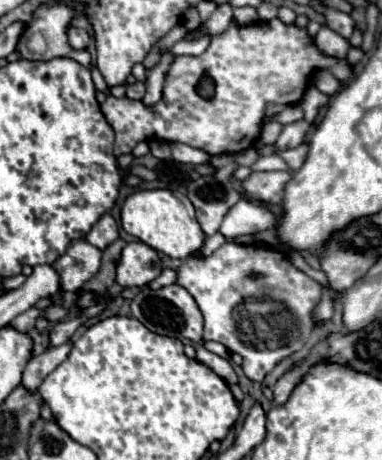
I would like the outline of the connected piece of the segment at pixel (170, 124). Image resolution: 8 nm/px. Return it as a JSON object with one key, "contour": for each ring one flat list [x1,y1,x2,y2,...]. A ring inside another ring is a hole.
{"contour":[[270,19,262,23,252,23,252,25,238,25,236,21,232,21,224,33,211,37,208,48,202,54,196,57,194,55,175,57,166,75,162,99,156,105,148,107,142,101,132,101,128,97,122,97,122,99,116,99,112,95,106,97,106,101,102,103,102,113,116,133,114,155,120,157,122,153,132,153,132,149,140,141,148,141,148,139,160,139,166,143,178,141,184,145,202,149,208,155,244,151,246,147,252,147,254,141,258,139,266,105,268,103,282,103,282,105,300,103,308,87,308,75,312,77,312,73,322,67,328,69,340,81,340,85,346,85,354,71,354,65,350,65,346,59,338,59,338,57,330,57,322,53,314,37,306,31,306,27,298,27,294,23,286,25,280,19],[202,75,216,81,216,95,212,101,206,101,196,93,196,85,202,79]]}

